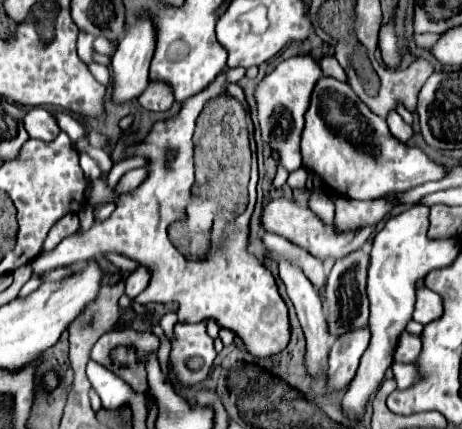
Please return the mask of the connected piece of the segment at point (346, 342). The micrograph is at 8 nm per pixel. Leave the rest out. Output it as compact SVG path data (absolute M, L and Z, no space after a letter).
M356 328L342 336L338 336L332 344L330 358L328 358L328 378L330 388L342 388L352 382L360 358L366 352L370 342L370 328Z

